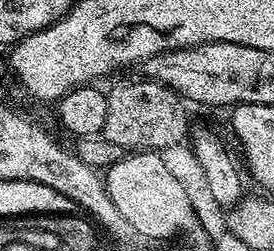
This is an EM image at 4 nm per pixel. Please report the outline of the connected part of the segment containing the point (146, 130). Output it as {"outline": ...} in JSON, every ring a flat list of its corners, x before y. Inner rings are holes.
{"outline":[[139,77,129,83,116,83,107,88,106,125,102,139,116,147,125,147,128,153,138,151,167,152,167,147,176,147,185,142,190,131,188,111,185,100,179,93,156,79],[185,107,185,108,184,108]]}

